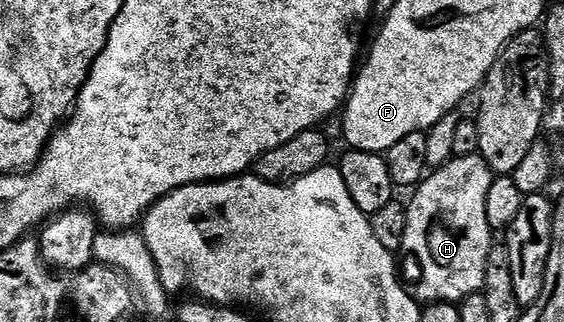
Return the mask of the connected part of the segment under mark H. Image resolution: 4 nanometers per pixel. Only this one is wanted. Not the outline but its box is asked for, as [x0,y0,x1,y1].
[403,155,493,303]

